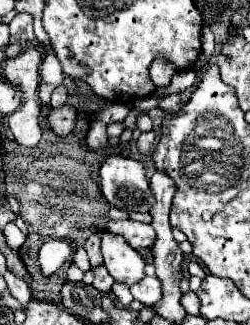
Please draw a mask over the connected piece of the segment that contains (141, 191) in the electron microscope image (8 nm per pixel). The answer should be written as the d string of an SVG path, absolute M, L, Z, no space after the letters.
M109 155L101 161L99 175L101 193L113 207L133 213L149 211L155 203L141 161L123 155Z

